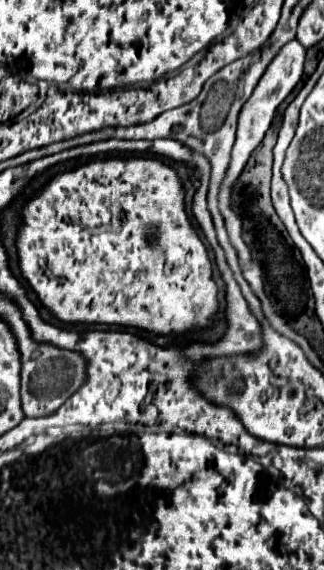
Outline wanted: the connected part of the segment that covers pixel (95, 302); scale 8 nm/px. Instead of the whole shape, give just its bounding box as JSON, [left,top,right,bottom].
[16,157,218,335]

